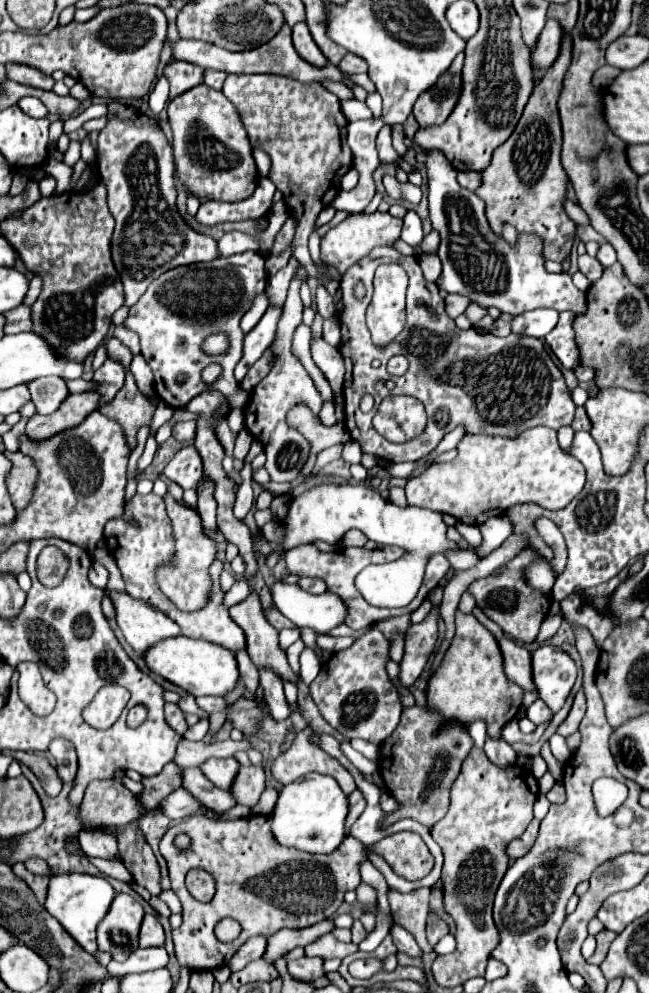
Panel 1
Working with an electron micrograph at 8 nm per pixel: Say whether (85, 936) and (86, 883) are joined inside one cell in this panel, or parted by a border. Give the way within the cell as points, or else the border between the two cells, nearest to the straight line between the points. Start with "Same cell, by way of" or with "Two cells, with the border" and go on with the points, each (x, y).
Same cell, by way of (81, 914)

